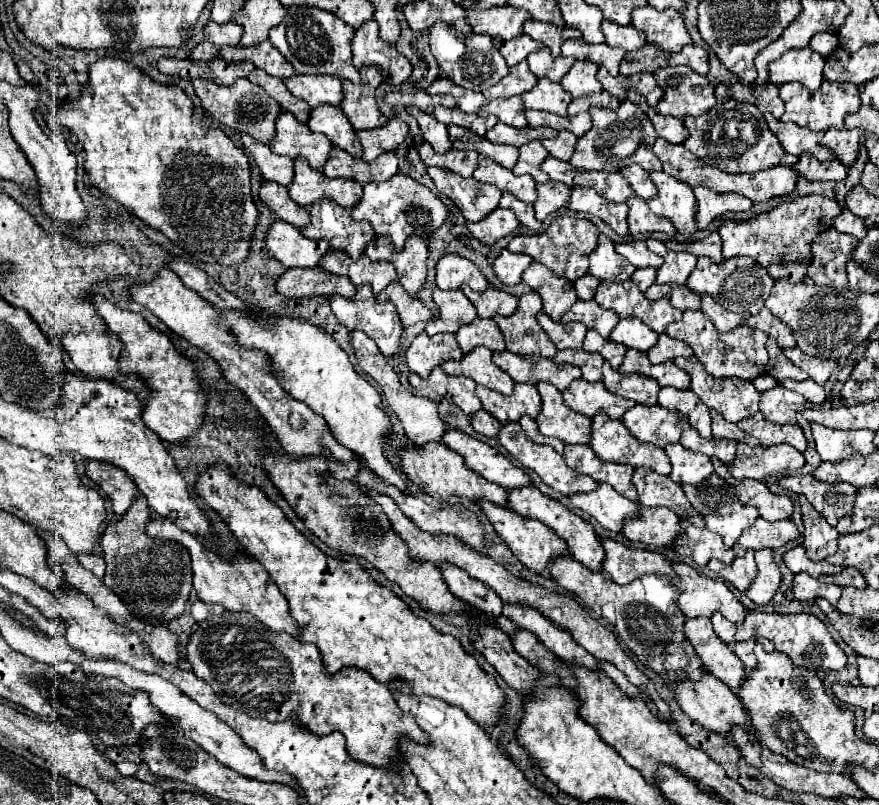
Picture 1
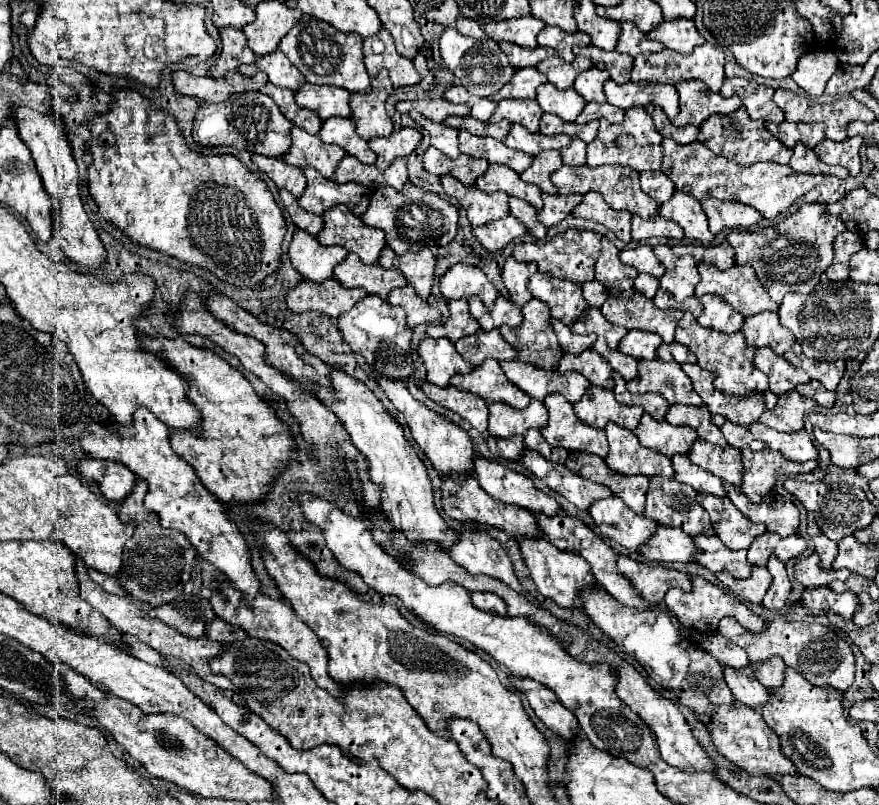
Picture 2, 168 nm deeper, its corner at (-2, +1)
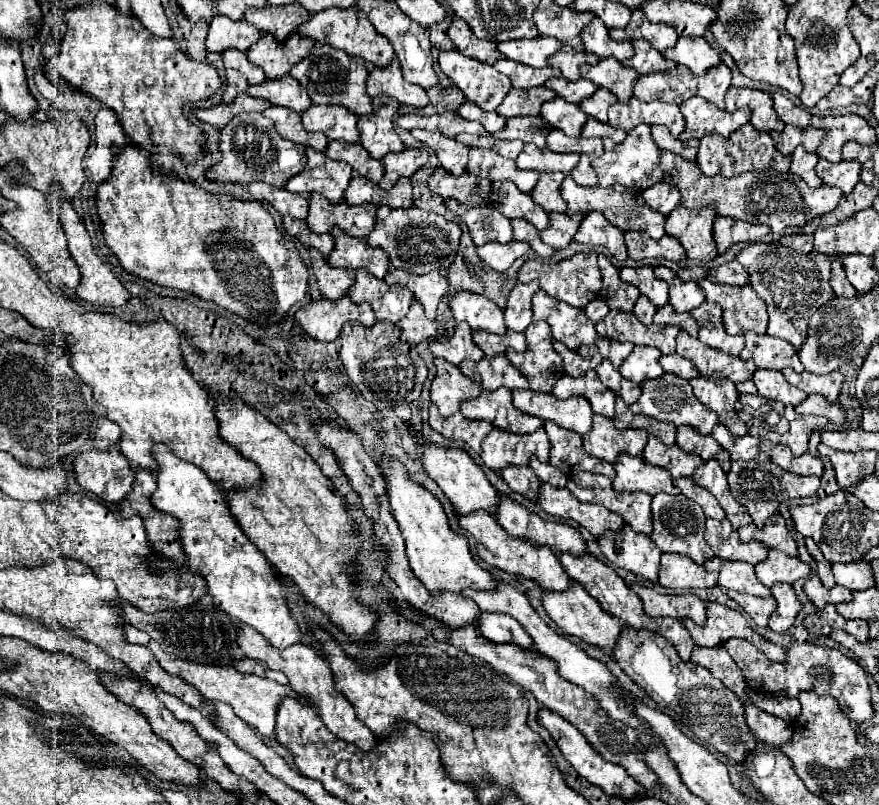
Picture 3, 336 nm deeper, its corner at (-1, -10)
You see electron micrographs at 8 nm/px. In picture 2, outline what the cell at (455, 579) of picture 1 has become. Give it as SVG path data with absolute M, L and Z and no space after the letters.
M472 592L472 604L478 610L492 612L492 614L498 614L498 616L508 616L506 614L506 602L502 602L498 596L494 596L490 592Z

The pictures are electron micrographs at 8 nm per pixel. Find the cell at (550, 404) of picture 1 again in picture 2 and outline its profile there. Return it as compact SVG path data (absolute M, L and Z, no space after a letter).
M546 396L544 406L548 410L548 426L542 430L542 436L546 438L548 444L552 446L560 446L568 452L588 452L600 458L608 456L608 440L606 440L606 432L598 432L598 428L586 428L586 424L582 424L576 416L570 404L566 404L566 400L562 400L562 396Z

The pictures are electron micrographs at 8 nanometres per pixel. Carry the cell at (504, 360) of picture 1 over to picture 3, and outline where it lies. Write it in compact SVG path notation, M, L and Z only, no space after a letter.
M511 391L513 403L527 415L535 415L543 421L555 421L559 427L587 433L591 429L591 407L583 395L573 395L569 399L557 399L553 393L541 395L539 391Z

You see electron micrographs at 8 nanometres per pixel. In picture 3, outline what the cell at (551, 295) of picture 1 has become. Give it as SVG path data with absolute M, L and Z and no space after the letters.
M537 291L537 295L533 295L533 319L547 321L553 337L573 351L577 351L579 345L593 343L597 337L595 325L583 309L553 299L551 295L545 295L545 291Z

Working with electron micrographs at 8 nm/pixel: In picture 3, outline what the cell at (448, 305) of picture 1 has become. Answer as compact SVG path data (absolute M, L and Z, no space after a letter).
M457 323L455 325L455 335L447 343L437 343L429 345L429 351L435 357L443 357L445 361L459 365L463 359L481 359L483 351L473 343L471 331L467 323Z

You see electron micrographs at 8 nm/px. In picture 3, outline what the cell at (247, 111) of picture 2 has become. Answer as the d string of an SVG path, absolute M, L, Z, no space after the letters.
M249 111L245 115L235 115L219 131L219 151L221 151L221 159L207 169L207 179L221 181L221 183L265 181L283 187L289 177L297 175L305 167L305 149L277 135L273 121L255 111Z

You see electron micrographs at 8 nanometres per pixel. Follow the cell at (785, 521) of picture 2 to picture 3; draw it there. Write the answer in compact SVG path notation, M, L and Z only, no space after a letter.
M781 513L777 515L771 515L765 523L763 529L759 527L753 527L751 523L741 527L739 531L739 537L743 541L751 541L751 539L757 539L757 541L763 541L767 547L771 549L779 549L787 555L797 555L797 543L793 539L793 535L789 533L787 529L787 523L785 523L785 517Z

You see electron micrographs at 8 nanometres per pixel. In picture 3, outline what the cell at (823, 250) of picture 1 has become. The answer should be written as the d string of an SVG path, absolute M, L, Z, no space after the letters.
M833 255L833 271L831 271L831 287L837 297L855 297L855 287L845 279L845 271L841 267L841 255Z

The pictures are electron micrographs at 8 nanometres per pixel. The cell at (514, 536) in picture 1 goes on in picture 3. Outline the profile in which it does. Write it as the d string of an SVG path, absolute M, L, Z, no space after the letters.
M569 579L569 591L563 591L561 595L553 595L551 591L541 591L541 603L547 611L547 615L569 635L577 637L577 639L583 639L585 643L591 643L591 645L597 645L605 651L611 651L615 641L617 641L617 635L623 627L623 623L619 623L617 617L605 613L601 609L601 605L597 603L597 599L589 597L589 593L575 583L575 579Z

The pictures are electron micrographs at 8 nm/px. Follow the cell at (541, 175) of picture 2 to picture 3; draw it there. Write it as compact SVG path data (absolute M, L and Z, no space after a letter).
M559 171L545 173L545 175L539 177L537 185L531 191L533 201L537 205L541 205L547 213L553 213L553 211L563 213L567 209L565 201L561 199L561 193L559 193L559 187L561 187L561 181L563 179L565 179L565 175L561 175Z

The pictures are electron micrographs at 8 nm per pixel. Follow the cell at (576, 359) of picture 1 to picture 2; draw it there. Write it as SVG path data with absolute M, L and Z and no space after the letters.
M586 350L578 356L564 354L560 360L560 366L558 366L558 372L562 374L562 372L570 372L570 370L586 376L592 386L600 386L606 390L614 388L610 364L606 364L606 360L602 360L602 356L598 356L594 350Z

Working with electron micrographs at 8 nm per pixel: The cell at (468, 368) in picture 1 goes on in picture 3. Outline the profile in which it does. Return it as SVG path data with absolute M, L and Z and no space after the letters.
M499 387L497 391L481 391L477 399L465 399L459 411L467 419L485 419L495 427L511 433L533 433L535 429L543 427L541 419L517 411L507 387Z

